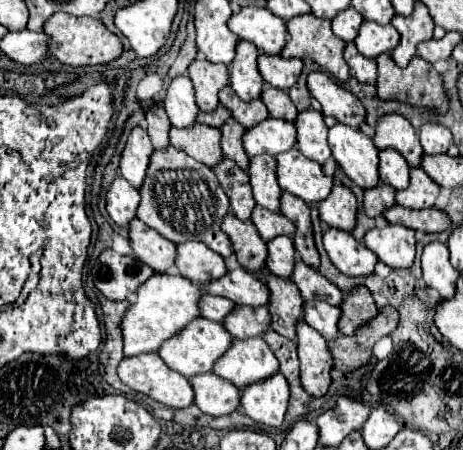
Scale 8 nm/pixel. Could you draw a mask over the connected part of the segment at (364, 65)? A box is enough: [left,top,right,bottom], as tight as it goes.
[345,42,377,84]

